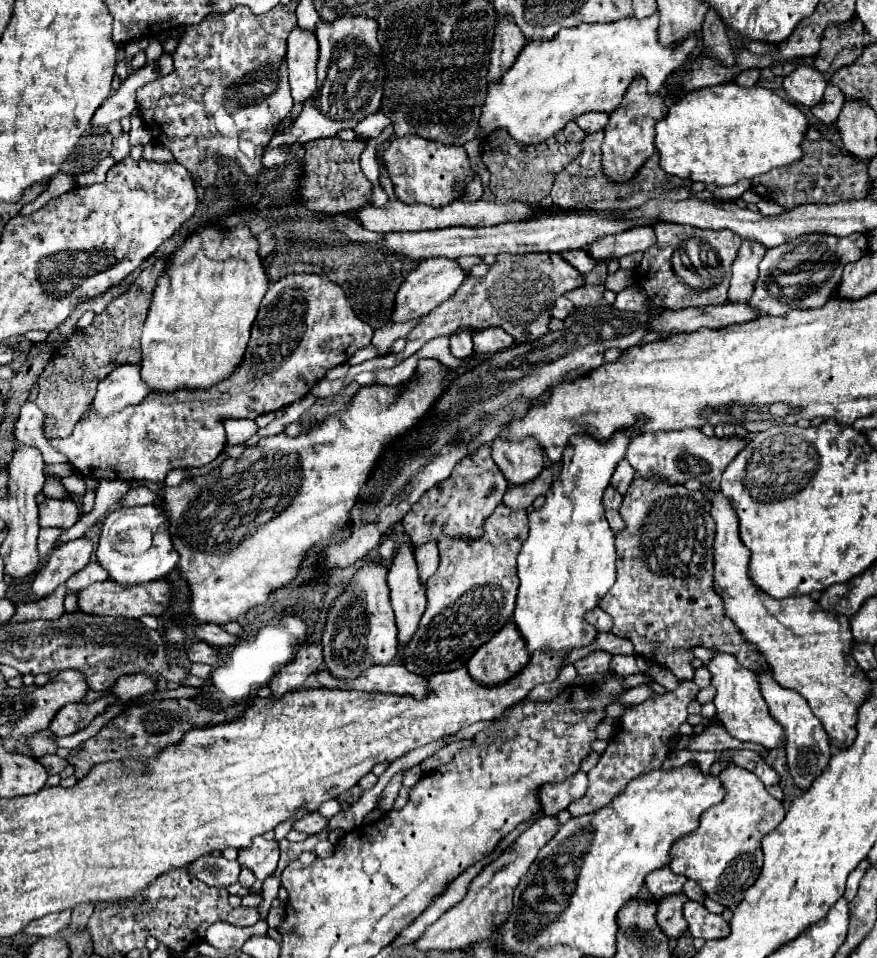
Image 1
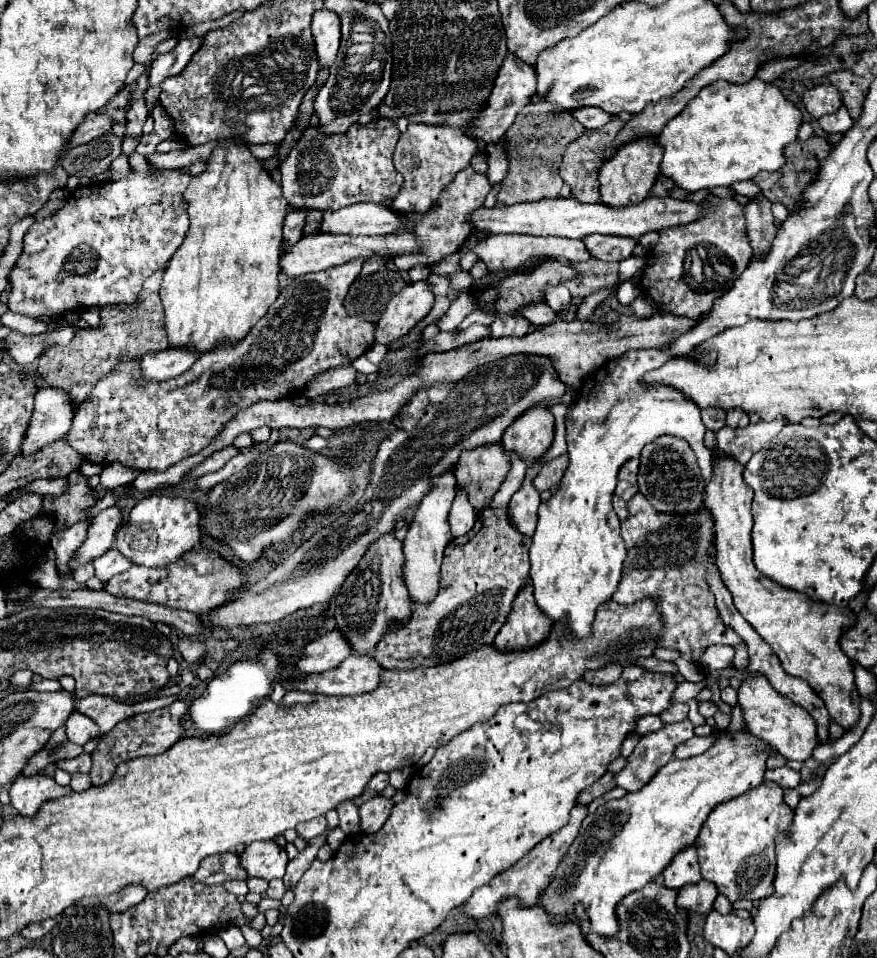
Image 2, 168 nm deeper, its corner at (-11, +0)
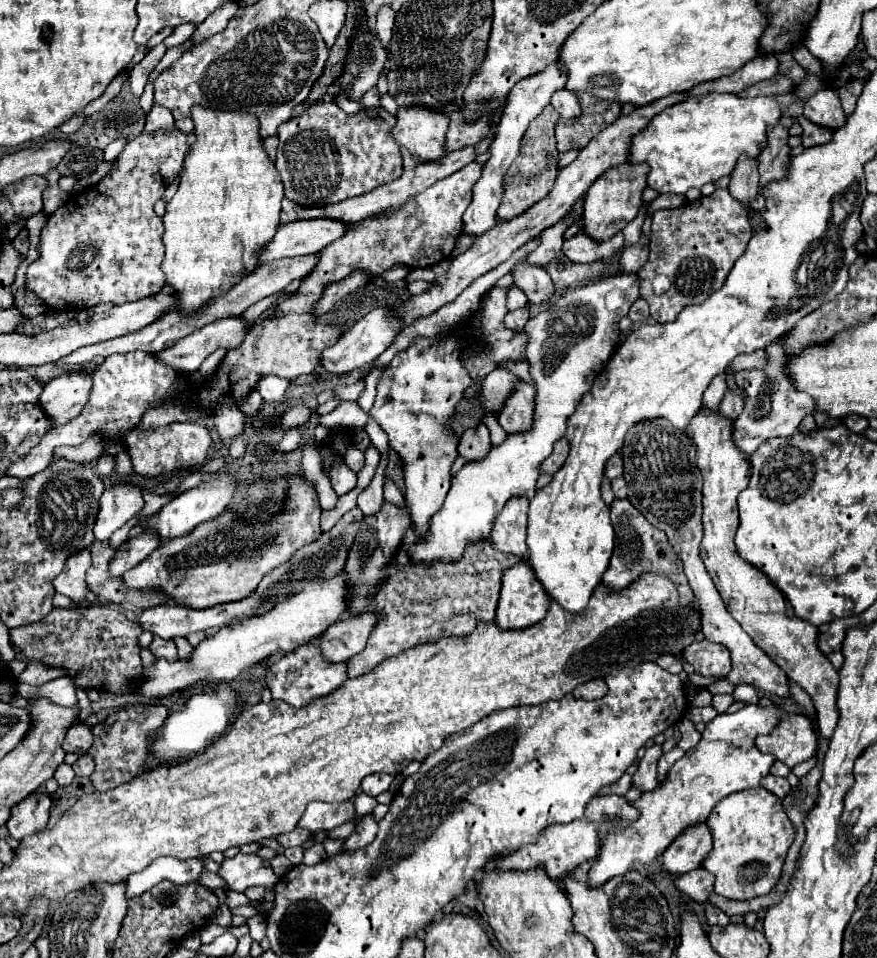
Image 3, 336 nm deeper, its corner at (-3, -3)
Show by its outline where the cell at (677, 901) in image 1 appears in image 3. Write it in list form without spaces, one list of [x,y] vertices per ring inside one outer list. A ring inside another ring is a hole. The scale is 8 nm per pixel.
[[[697,867],[687,875],[679,875],[679,879],[675,879],[675,885],[683,895],[691,897],[697,903],[705,903],[713,893],[713,881],[715,877],[707,869]]]

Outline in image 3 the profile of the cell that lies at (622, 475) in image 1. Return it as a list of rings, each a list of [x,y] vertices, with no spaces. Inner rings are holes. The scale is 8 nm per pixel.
[[[615,453],[607,463],[605,463],[605,477],[609,479],[615,479],[623,473],[623,461],[621,461],[621,455]]]

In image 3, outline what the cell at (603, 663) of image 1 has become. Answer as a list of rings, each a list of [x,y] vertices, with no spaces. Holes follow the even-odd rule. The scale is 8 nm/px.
[[[593,679],[593,681],[587,681],[587,683],[579,685],[579,687],[575,687],[573,697],[575,697],[575,699],[593,701],[593,699],[601,699],[605,693],[607,693],[605,681],[603,681],[603,679]]]

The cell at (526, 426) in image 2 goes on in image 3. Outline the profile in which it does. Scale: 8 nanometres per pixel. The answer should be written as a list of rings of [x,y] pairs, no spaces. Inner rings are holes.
[[[523,381],[515,387],[515,395],[507,399],[503,411],[499,413],[499,423],[507,433],[523,433],[533,425],[535,413],[535,389],[531,383]]]

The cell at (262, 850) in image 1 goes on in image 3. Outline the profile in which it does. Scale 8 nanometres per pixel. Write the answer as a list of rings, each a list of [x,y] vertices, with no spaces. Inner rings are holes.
[[[243,853],[225,859],[221,863],[219,877],[227,883],[227,889],[239,893],[243,893],[253,885],[263,885],[267,889],[273,889],[277,883],[277,877],[269,861],[257,855],[243,855]]]

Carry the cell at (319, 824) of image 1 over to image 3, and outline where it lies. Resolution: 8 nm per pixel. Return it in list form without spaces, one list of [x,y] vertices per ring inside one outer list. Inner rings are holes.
[[[297,827],[297,829],[293,829],[291,833],[283,833],[283,835],[279,835],[277,841],[279,841],[279,845],[283,845],[283,847],[287,849],[287,847],[299,847],[299,845],[303,845],[307,837],[311,837],[311,833],[309,833],[307,829]]]

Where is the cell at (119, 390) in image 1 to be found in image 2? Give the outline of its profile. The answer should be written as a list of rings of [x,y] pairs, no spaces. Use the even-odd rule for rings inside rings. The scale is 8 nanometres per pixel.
[[[165,348],[161,352],[151,352],[141,358],[141,378],[151,380],[169,380],[183,372],[187,372],[193,362],[197,360],[197,352],[189,350],[177,350],[177,348]]]

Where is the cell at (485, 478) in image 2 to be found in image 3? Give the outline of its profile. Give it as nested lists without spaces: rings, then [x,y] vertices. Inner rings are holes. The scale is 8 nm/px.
[[[479,423],[471,431],[465,431],[459,443],[459,455],[465,457],[467,461],[483,459],[489,449],[491,449],[491,439],[489,439],[489,429],[485,423]]]

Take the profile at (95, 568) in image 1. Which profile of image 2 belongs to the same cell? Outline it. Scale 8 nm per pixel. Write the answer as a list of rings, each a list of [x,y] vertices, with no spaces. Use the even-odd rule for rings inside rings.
[[[111,548],[109,552],[105,552],[103,556],[99,556],[95,560],[95,576],[101,580],[101,582],[107,582],[111,580],[115,574],[121,574],[125,570],[129,570],[131,562],[115,548]]]

